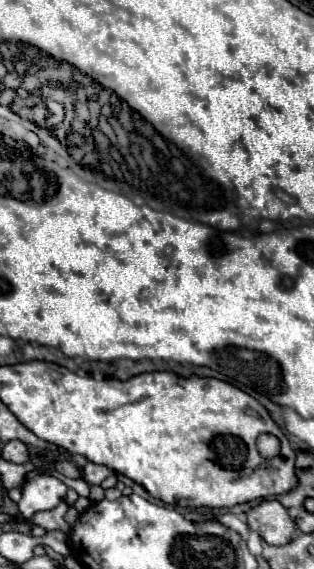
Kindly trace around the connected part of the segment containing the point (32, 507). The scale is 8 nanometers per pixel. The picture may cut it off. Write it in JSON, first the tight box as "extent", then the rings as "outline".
{"extent":[18,471,66,519],"outline":[[[40,471],[28,473],[22,489],[22,499],[18,503],[20,515],[30,519],[38,511],[50,511],[60,501],[66,499],[66,485],[50,475],[44,475]]]}

